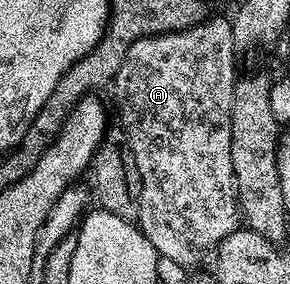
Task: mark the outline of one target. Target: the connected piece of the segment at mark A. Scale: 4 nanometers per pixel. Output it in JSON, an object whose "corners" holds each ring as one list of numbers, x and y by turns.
{"corners":[[208,17,195,27,184,31,169,31,165,35,147,35,133,45,129,45,125,61,121,61,119,71,115,74,115,103,119,106,119,119,127,135,127,143,131,146,133,157,136,158,137,169,140,171,140,209,137,226,144,237,152,242,160,256,179,267,191,267,206,257,207,251,214,252,219,242,229,233,237,230,241,216,235,198,235,178,233,177,233,157,231,156,231,106,233,105,233,89,237,72,235,72,235,54,237,48,233,41,231,24,225,18]]}

